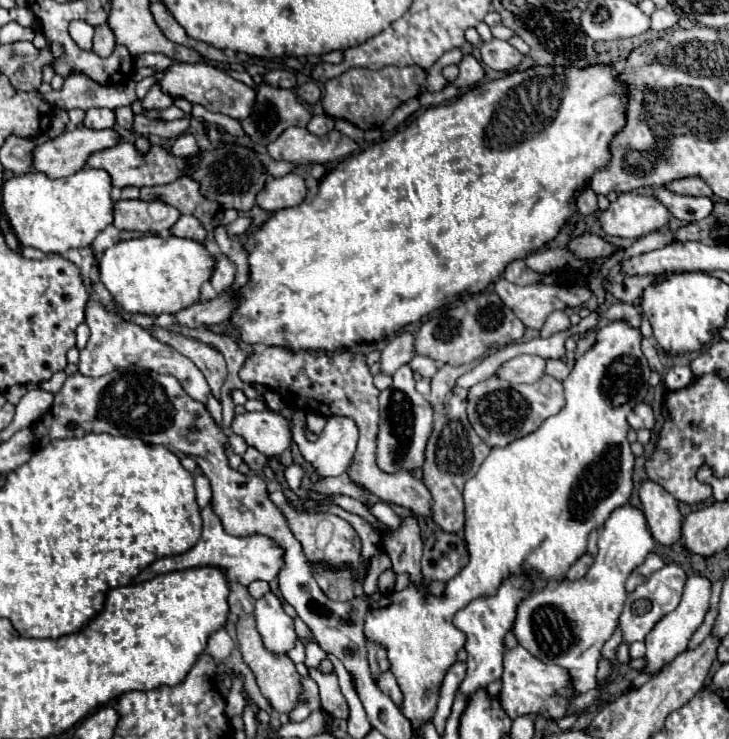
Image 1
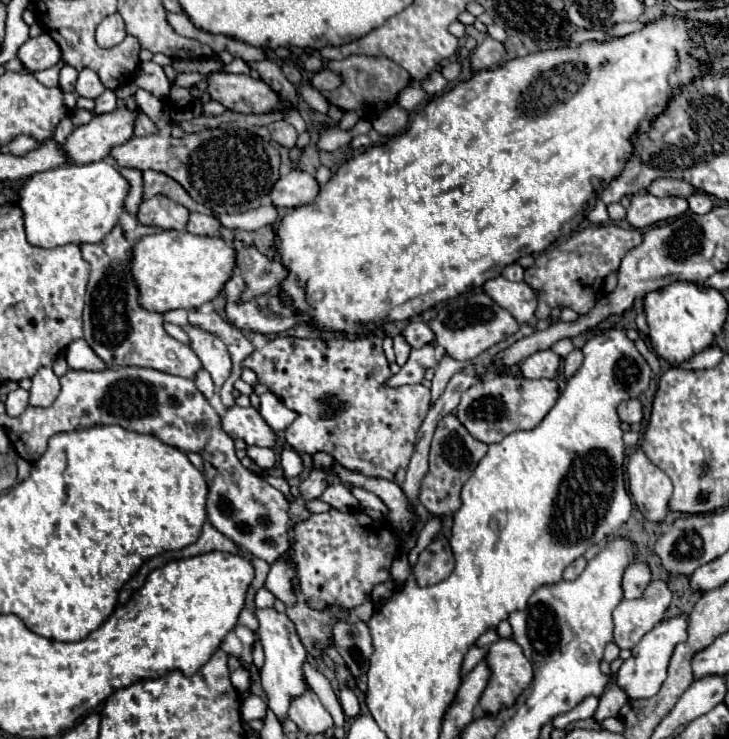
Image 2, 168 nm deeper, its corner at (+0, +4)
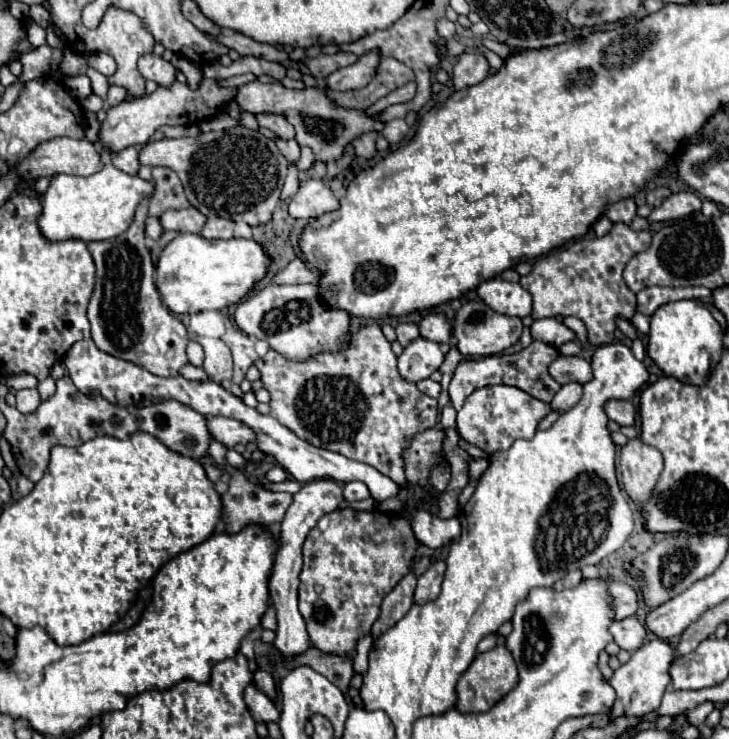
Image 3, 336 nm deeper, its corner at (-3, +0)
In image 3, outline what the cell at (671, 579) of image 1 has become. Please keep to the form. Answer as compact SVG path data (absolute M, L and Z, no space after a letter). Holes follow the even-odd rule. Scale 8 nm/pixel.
M637 615L625 617L621 621L613 621L609 631L611 631L615 643L625 651L637 651L643 645L645 635L647 635L647 627L645 627L645 623L639 621Z

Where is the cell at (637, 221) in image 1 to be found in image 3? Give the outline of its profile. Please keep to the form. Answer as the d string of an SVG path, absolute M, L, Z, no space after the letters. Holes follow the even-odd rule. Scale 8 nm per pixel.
M683 191L683 193L673 193L671 197L667 197L663 201L661 207L655 207L651 211L651 215L647 217L649 223L659 223L659 221L671 221L671 219L681 219L687 217L695 211L701 209L701 199L691 193L691 191Z

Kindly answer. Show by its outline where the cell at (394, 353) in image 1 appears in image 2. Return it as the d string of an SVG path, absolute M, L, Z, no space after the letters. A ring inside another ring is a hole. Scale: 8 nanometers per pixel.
M410 321L408 327L404 329L404 337L410 343L410 347L422 347L422 345L434 341L430 325L424 321Z

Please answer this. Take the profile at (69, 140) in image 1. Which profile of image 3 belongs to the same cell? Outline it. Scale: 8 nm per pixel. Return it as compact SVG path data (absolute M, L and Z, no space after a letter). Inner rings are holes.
M203 79L197 91L191 91L185 83L173 83L171 87L159 87L155 93L123 101L107 111L105 121L99 129L97 145L109 153L119 153L131 145L145 145L155 129L163 125L197 125L203 119L213 117L221 107L225 107L235 97L235 87L219 87L213 79Z

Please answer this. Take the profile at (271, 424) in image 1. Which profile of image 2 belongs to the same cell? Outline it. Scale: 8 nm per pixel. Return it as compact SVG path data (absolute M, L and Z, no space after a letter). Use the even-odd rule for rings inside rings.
M230 407L222 417L222 429L232 439L242 439L246 445L272 447L276 441L274 431L268 427L268 423L260 417L260 413L254 407Z

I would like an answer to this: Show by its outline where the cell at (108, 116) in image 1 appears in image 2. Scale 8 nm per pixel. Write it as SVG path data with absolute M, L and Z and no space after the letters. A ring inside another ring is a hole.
M106 89L104 95L100 95L100 99L96 99L96 113L110 113L116 109L116 93Z

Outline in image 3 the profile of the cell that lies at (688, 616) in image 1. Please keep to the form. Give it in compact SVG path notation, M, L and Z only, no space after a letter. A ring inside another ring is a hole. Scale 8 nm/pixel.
M657 637L647 641L643 647L639 647L639 651L635 651L631 659L613 673L609 683L617 691L617 699L615 699L615 705L611 707L613 709L611 721L619 715L645 715L645 713L651 713L655 707L659 707L667 685L671 683L669 669L671 669L673 657L675 657L675 649L671 647L671 643Z

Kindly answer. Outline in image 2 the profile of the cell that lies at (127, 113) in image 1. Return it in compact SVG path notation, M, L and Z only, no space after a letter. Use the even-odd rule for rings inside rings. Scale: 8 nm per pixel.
M138 113L138 119L136 119L136 129L134 133L136 135L150 135L150 133L156 133L156 125L150 121L150 117L146 117L144 113Z

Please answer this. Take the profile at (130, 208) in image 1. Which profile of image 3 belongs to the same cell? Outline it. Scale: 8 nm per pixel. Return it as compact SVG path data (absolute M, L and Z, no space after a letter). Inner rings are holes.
M195 207L189 209L169 209L165 211L161 217L161 227L167 231L179 231L179 233L199 233L203 223L205 223L205 215L201 215Z

